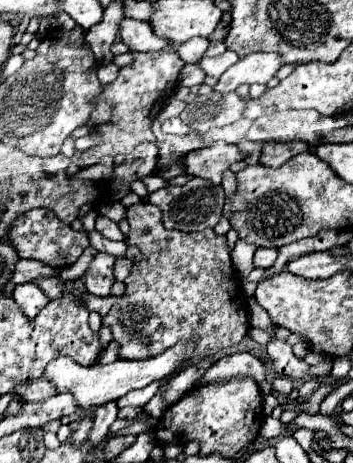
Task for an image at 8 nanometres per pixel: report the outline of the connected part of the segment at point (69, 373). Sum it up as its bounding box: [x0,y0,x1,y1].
[43,338,197,410]

